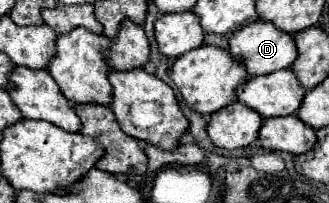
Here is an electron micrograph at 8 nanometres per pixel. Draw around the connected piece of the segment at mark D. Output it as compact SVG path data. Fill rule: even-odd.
M258 20L240 28L236 34L232 34L230 54L236 60L242 60L246 64L246 70L250 76L260 76L260 74L272 74L282 68L290 68L298 56L298 50L294 44L294 36L290 36L288 32L282 32L272 22Z

